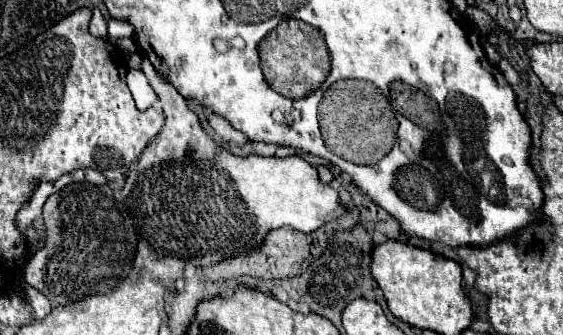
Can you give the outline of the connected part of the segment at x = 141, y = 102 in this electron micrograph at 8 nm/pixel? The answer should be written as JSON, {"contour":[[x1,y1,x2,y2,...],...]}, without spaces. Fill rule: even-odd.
{"contour":[[130,68,128,76,126,76,126,82,128,82,128,88,134,96,134,102,136,102,138,110,148,110,156,102,156,94,152,92,146,76,140,70]]}

